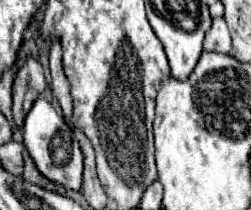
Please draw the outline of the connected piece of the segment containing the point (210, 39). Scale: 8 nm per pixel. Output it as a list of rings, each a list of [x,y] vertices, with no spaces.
[[[214,18],[212,28],[208,30],[204,38],[204,50],[208,52],[220,52],[220,54],[230,54],[232,52],[232,42],[230,42],[230,32],[224,22],[224,18]]]

